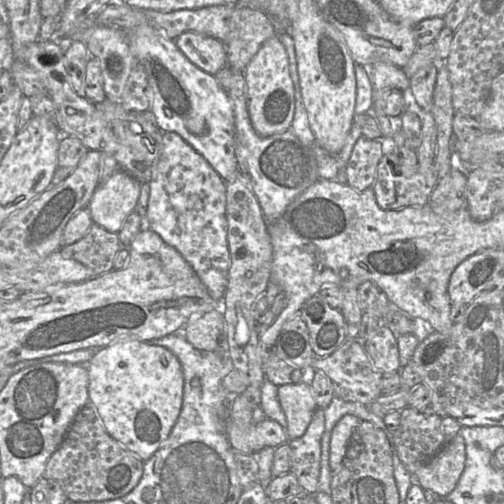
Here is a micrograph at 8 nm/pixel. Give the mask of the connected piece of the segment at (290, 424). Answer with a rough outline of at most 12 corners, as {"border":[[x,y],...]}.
{"border":[[310,384],[278,387],[288,438],[306,432],[318,408]]}

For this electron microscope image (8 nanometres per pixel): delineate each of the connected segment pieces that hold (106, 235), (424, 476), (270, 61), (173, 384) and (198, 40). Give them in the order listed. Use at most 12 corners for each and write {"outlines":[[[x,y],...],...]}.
{"outlines":[[[93,223],[82,239],[61,247],[64,257],[97,277],[113,269],[117,233]],[[458,434],[414,480],[424,490],[446,497],[465,468]],[[279,36],[244,69],[252,125],[282,133],[295,114],[294,85]],[[165,347],[95,349],[88,403],[146,461],[181,411],[184,378]],[[184,32],[175,39],[198,68],[216,75],[228,66],[226,45]]]}

